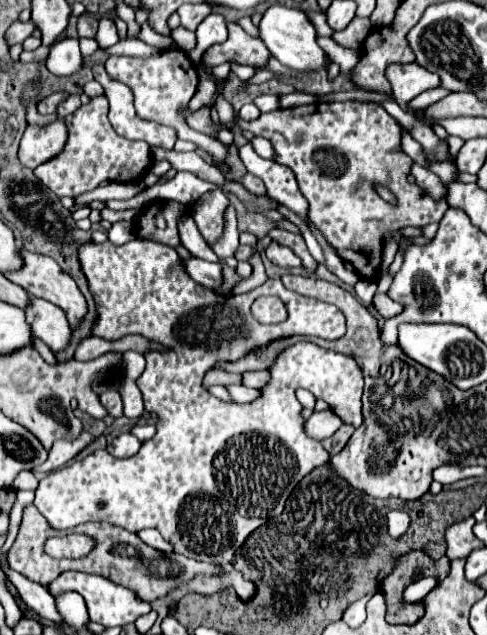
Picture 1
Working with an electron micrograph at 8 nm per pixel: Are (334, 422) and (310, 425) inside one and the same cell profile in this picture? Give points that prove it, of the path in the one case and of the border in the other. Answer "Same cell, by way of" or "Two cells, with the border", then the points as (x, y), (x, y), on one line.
Same cell, by way of (322, 425)

